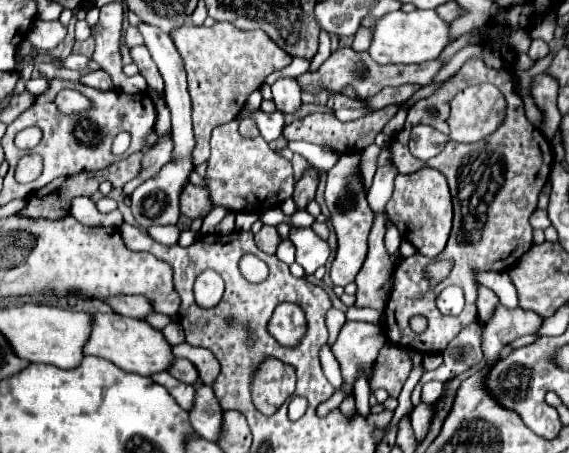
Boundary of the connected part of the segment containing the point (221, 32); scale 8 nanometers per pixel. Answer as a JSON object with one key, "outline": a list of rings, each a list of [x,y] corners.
{"outline":[[[217,22],[215,26],[185,24],[171,38],[185,60],[185,72],[189,82],[189,94],[193,100],[193,130],[197,136],[197,148],[193,150],[193,164],[201,164],[209,158],[209,136],[219,124],[227,124],[239,116],[251,92],[255,92],[265,78],[291,64],[291,56],[281,50],[265,32],[237,30],[229,22]]]}

